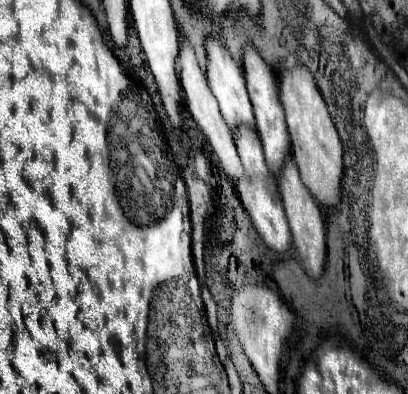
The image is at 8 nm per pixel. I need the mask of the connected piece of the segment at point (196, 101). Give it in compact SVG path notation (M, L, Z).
M179 34L181 38L181 58L177 58L177 76L181 78L181 92L185 96L185 102L187 102L187 108L193 116L193 120L199 124L199 128L203 130L203 134L207 136L209 140L209 146L213 150L213 156L217 160L217 164L223 168L223 172L229 176L229 180L233 184L237 184L239 176L243 174L243 166L241 166L241 160L237 156L237 150L235 150L235 142L233 142L233 136L229 132L229 128L225 126L225 120L221 118L221 112L219 112L219 106L217 106L217 100L213 98L209 86L207 86L207 80L203 76L203 70L199 68L197 64L197 58L195 58L195 52L193 52L193 46L191 42Z

